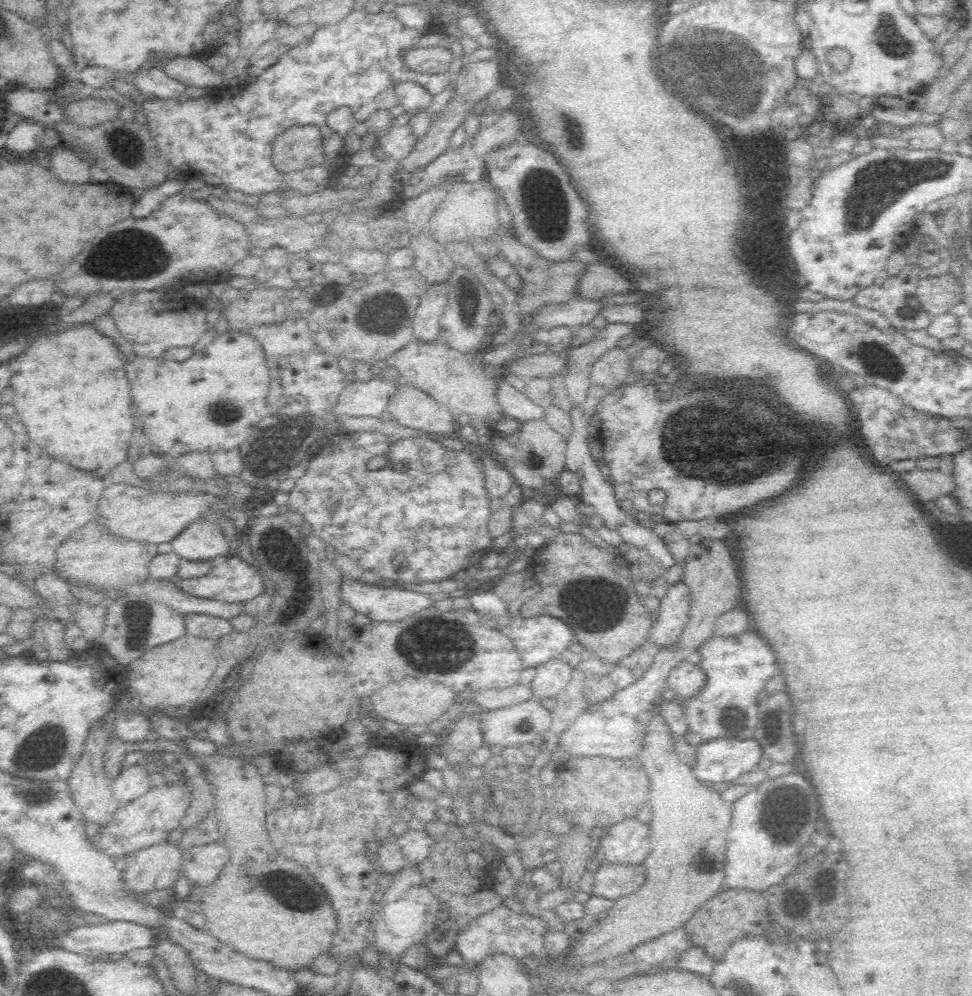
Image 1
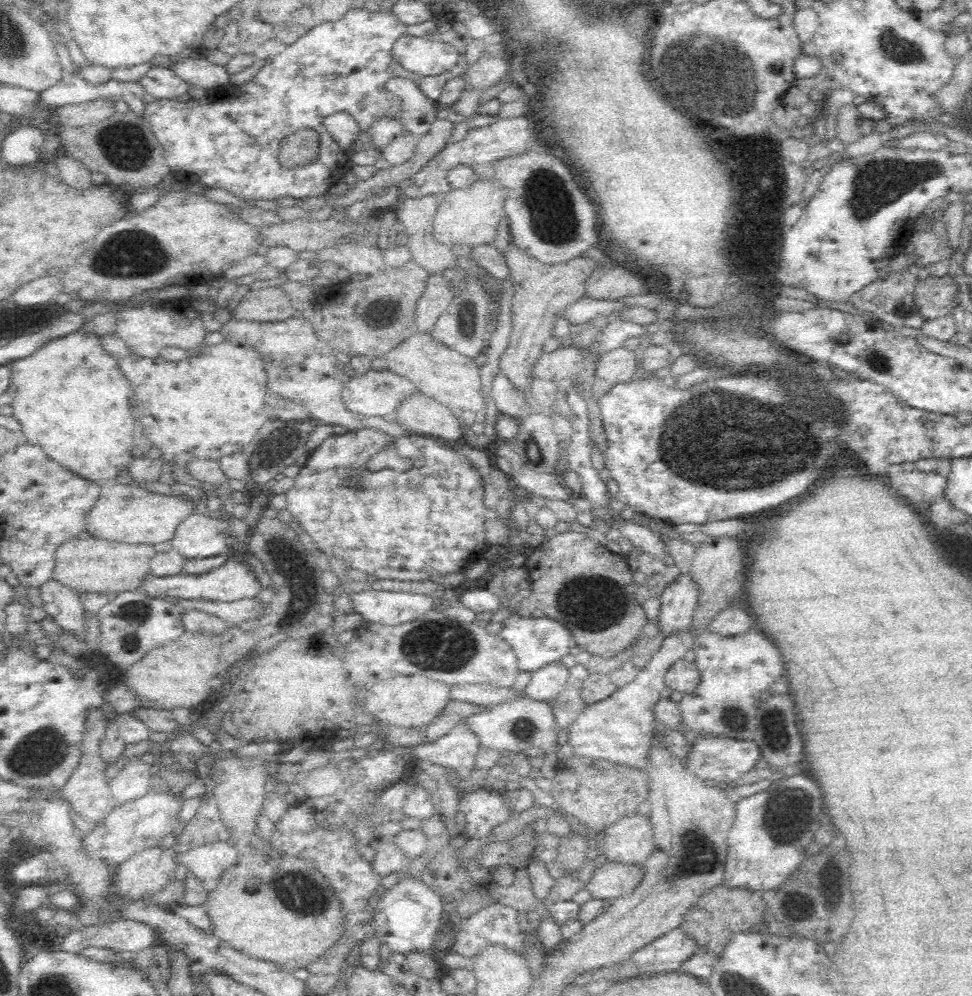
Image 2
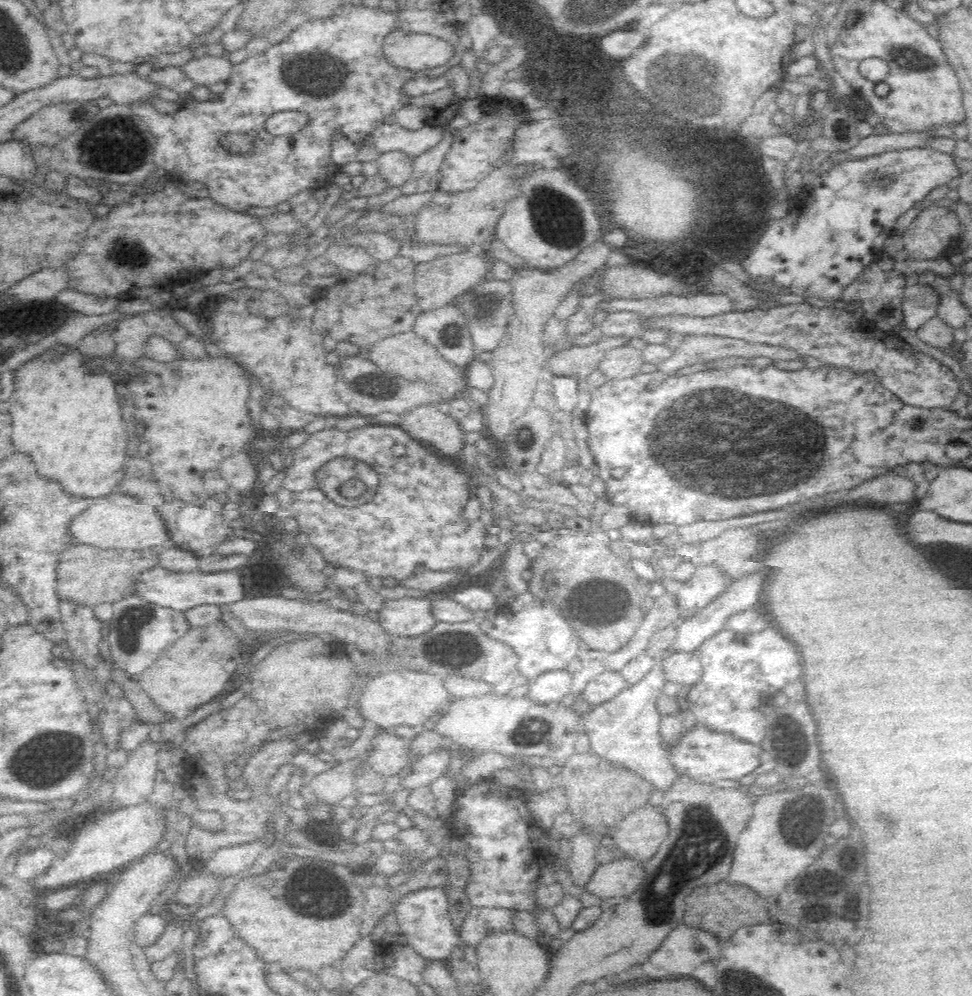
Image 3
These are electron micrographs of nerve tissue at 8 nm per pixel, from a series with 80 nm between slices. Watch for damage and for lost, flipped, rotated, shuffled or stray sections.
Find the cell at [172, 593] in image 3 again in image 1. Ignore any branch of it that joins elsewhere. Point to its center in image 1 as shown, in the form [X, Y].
[232, 581]

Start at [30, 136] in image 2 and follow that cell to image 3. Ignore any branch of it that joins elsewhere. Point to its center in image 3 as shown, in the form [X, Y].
[14, 158]

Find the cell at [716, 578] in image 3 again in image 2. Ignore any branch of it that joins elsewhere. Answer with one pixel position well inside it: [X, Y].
[677, 604]

